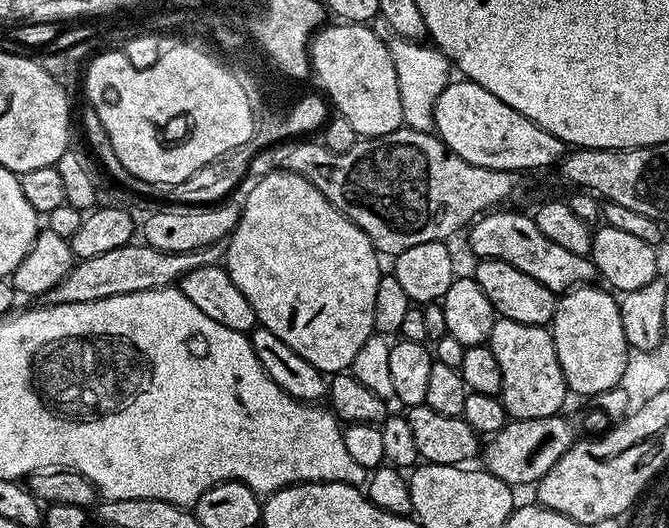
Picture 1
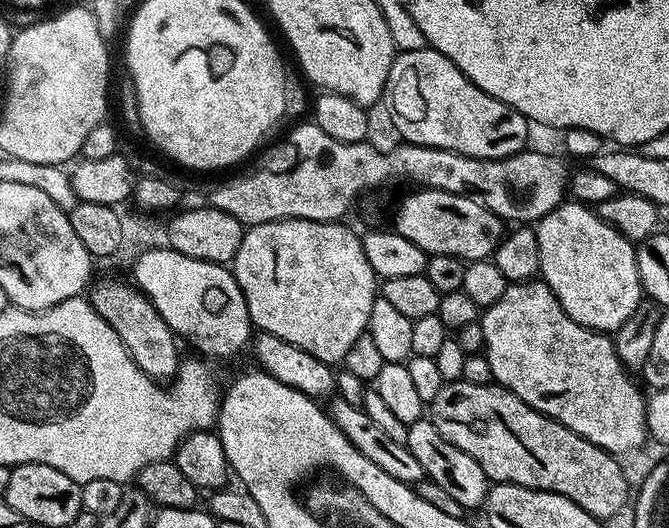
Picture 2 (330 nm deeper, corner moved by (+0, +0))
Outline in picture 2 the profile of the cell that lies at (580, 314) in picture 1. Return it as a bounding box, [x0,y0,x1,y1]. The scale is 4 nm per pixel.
[535,202,642,334]

